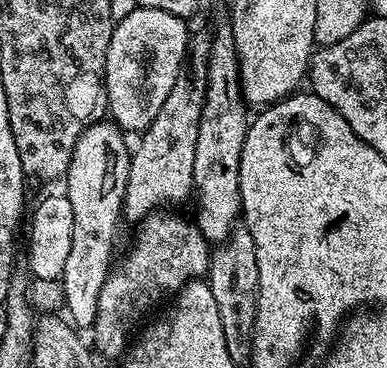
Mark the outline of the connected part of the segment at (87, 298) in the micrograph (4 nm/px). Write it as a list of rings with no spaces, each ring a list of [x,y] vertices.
[[[113,122],[90,125],[76,142],[70,169],[64,177],[64,195],[72,204],[74,225],[72,248],[61,281],[66,291],[65,311],[79,330],[93,329],[100,290],[112,271],[112,261],[115,259],[114,235],[118,232],[118,215],[126,200],[126,179],[132,155],[131,149],[126,149],[125,139],[127,137],[122,129]]]

